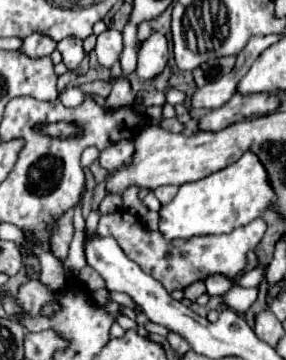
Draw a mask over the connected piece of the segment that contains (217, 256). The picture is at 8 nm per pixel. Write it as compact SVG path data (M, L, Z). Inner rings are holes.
M124 209L102 215L97 226L98 235L114 237L124 253L132 261L136 261L146 273L156 273L156 279L170 293L176 289L184 289L184 287L192 285L194 281L206 279L214 273L220 273L226 277L236 277L246 265L246 253L252 251L260 243L264 233L266 233L266 223L262 217L256 217L248 225L242 225L226 235L204 235L204 237L192 237L192 239L174 239L174 241L166 243L166 239L158 231L146 229L146 225L140 217L130 215Z

